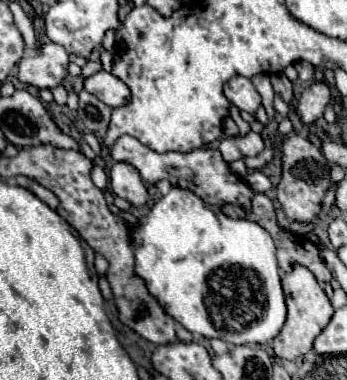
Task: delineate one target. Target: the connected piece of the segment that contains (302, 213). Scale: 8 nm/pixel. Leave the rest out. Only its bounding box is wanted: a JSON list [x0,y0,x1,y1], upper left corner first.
[277,135,329,223]

